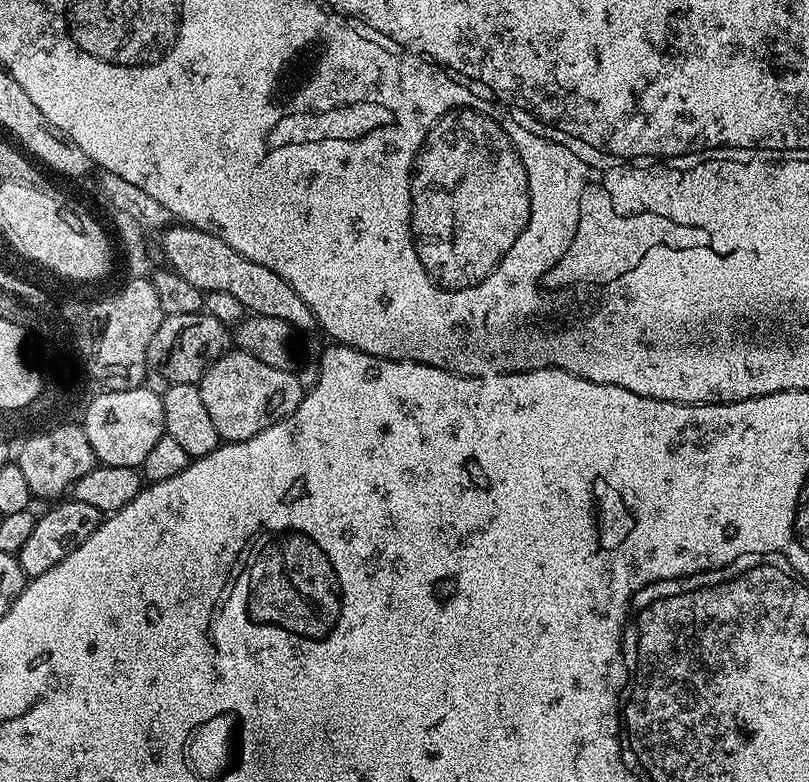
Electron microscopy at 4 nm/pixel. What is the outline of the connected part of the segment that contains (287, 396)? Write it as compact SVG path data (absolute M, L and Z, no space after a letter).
M239 350L225 351L206 370L199 382L202 403L218 430L221 441L245 440L262 434L282 418L286 418L302 402L306 388L300 385L295 371L266 366L250 354Z

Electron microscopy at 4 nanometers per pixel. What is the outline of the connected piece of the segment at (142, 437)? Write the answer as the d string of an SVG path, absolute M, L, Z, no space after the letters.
M146 387L131 388L130 390L118 390L117 392L104 391L98 393L92 400L87 401L82 419L82 427L86 438L90 438L90 446L94 450L97 461L100 464L110 466L130 466L139 469L142 462L146 462L146 454L158 443L158 438L166 435L164 430L164 411L162 402L164 397L158 394L150 394Z

